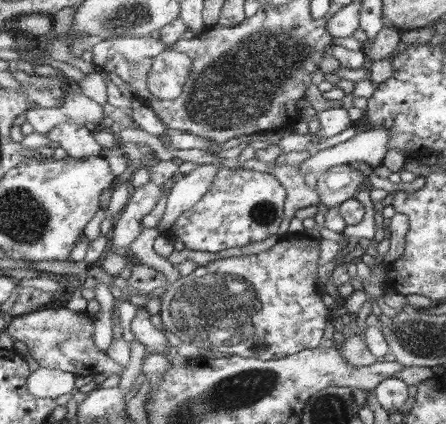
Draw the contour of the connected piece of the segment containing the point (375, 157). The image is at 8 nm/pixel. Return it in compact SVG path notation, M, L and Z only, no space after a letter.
M360 128L350 140L332 146L312 155L299 165L300 173L305 176L313 173L318 176L328 169L339 165L352 165L353 162L364 162L372 168L383 163L387 153L390 136L384 128Z

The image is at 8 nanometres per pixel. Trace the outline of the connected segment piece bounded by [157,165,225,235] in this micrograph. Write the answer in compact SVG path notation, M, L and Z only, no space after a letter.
M200 165L199 168L181 176L174 182L166 200L166 210L162 221L157 227L160 235L168 232L168 228L174 226L183 212L190 210L194 204L204 198L204 194L212 185L214 175L218 173L218 169L224 167L224 165Z

